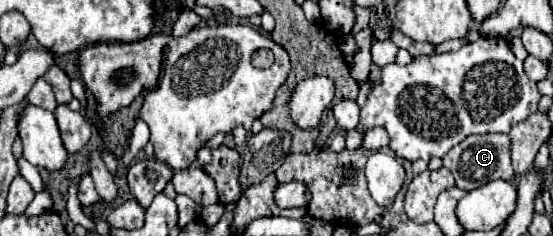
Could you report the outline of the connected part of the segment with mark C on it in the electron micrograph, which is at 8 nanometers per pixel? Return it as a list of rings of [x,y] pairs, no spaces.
[[[487,134],[487,136],[467,136],[467,140],[453,146],[445,156],[443,164],[455,176],[455,186],[461,190],[475,190],[493,180],[513,180],[513,166],[509,158],[509,136],[507,134]]]

